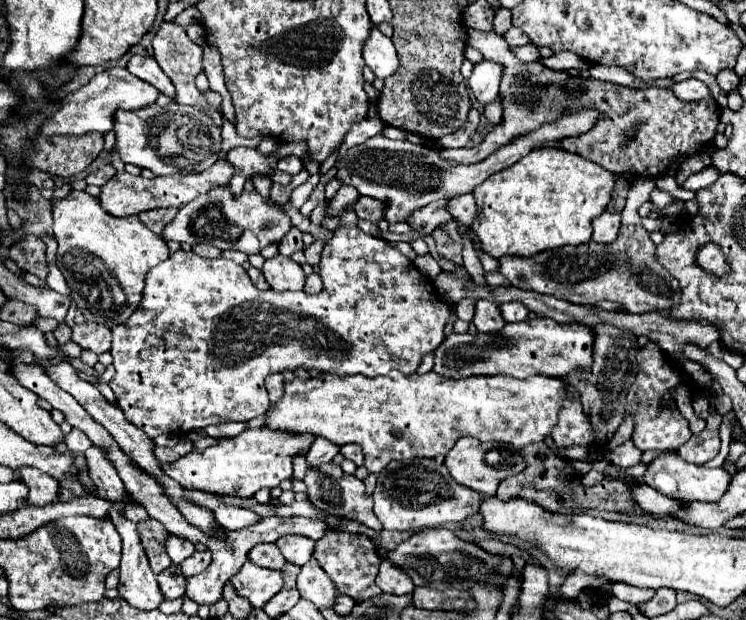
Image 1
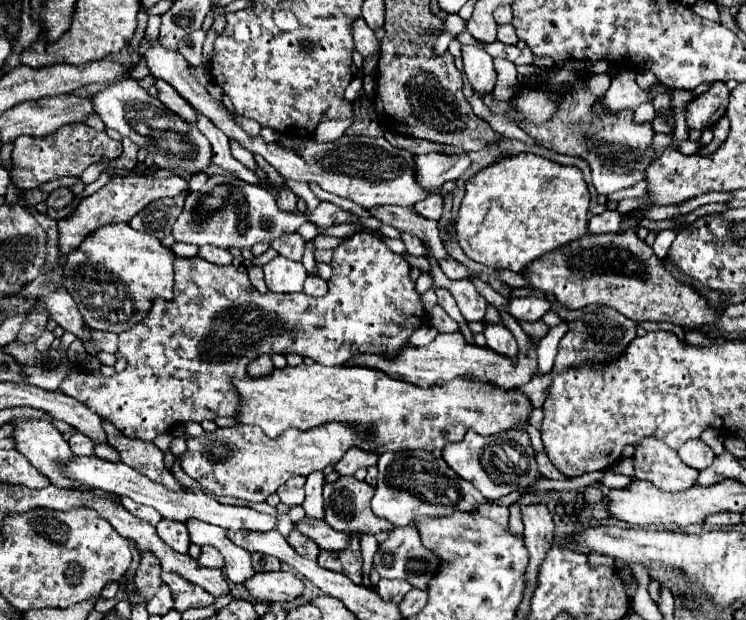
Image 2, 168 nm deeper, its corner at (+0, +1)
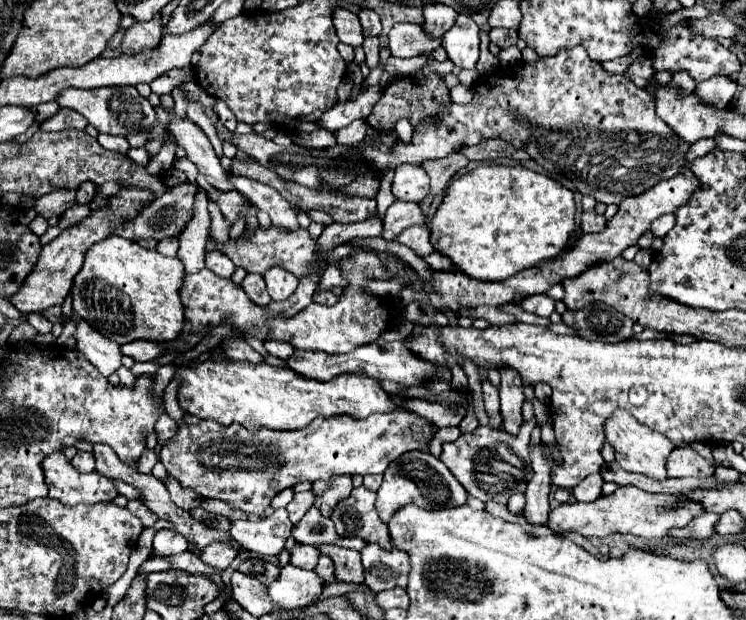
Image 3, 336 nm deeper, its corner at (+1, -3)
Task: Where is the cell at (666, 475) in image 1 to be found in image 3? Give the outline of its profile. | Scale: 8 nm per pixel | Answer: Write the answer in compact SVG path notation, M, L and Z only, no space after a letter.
M617 409L615 413L611 413L607 417L603 433L605 433L607 443L615 449L615 461L623 469L633 471L633 473L643 473L643 475L659 479L659 481L667 479L665 477L665 461L667 461L669 453L675 449L675 445L665 435L641 425L631 413L627 413L623 409Z

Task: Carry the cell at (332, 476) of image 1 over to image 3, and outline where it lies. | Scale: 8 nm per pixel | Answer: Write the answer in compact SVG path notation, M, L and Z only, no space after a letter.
M357 487L345 501L341 501L341 505L337 505L331 521L335 523L341 537L359 537L367 543L377 543L381 549L389 551L393 549L393 545L389 541L389 531L385 529L385 523L375 511L375 499L377 493L367 491L365 487Z

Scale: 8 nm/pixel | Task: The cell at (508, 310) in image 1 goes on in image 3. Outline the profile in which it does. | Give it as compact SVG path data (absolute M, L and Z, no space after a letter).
M537 295L537 297L527 297L521 307L527 313L535 313L541 317L549 317L555 311L555 299L551 299L549 295Z

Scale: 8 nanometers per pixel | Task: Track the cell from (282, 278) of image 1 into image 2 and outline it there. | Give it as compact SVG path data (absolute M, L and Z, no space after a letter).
M282 255L264 265L264 279L274 293L302 291L306 281L306 269L302 263L294 263Z

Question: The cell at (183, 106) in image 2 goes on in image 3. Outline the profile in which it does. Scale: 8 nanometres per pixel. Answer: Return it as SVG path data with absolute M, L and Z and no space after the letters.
M161 95L161 105L167 107L171 113L169 133L173 133L179 147L183 147L187 151L187 159L197 165L199 173L209 181L209 185L221 193L235 191L235 187L229 181L229 173L221 167L219 157L215 155L205 133L195 123L191 123L187 117L181 117L181 119L175 117L175 113L171 109L173 107L171 95Z

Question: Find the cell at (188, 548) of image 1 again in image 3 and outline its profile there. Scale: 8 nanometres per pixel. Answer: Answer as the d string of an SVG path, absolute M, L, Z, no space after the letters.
M161 529L153 537L153 557L165 557L171 553L183 553L187 549L187 539L175 529Z

